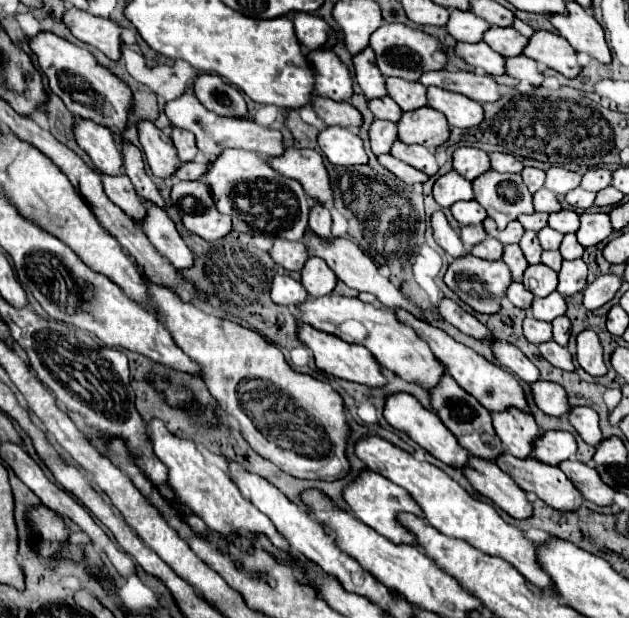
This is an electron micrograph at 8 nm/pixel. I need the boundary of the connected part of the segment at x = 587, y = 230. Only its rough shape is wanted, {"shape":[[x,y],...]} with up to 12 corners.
{"shape":[[581,214],[577,240],[597,246],[613,232],[609,214]]}

